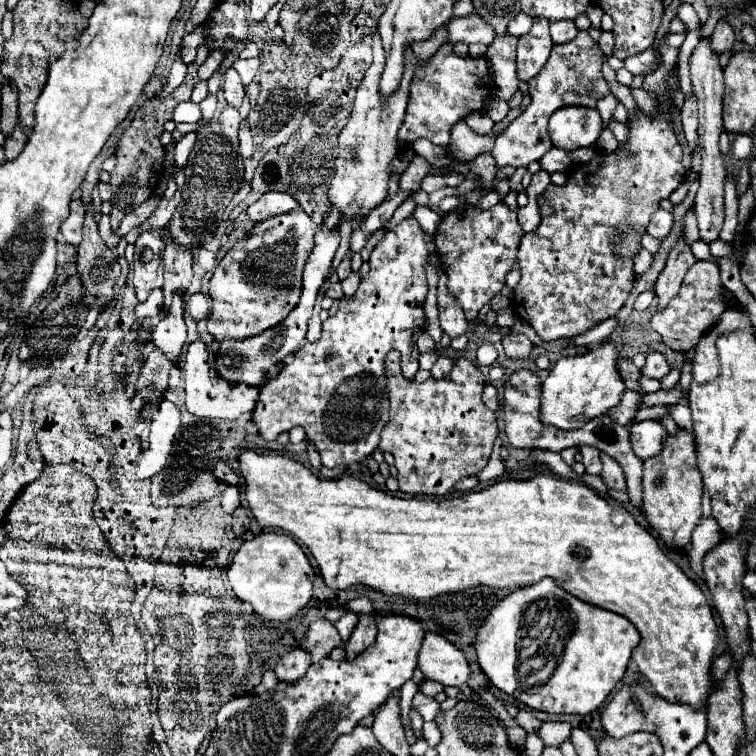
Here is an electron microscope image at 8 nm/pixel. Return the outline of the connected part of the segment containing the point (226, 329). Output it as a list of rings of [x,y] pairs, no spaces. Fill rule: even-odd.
[[[299,207],[295,213],[275,215],[267,221],[255,223],[255,227],[235,243],[235,247],[221,259],[209,279],[209,299],[211,299],[211,317],[207,321],[207,331],[217,339],[247,339],[259,335],[261,331],[277,325],[289,311],[297,305],[301,295],[301,273],[303,265],[313,249],[313,235],[317,225],[313,219]]]

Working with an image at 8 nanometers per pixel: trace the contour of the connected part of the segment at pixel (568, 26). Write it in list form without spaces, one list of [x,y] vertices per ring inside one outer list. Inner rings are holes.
[[[555,21],[555,23],[551,23],[551,37],[553,37],[555,45],[573,41],[577,33],[579,31],[577,31],[577,27],[575,27],[573,21]]]

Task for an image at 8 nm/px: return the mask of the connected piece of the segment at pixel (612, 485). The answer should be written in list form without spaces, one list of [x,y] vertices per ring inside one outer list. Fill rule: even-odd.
[[[601,455],[603,461],[603,471],[601,471],[601,479],[605,481],[605,485],[609,489],[617,489],[617,491],[625,491],[625,477],[623,477],[623,469],[619,467],[619,463],[613,461],[613,457],[609,455]]]

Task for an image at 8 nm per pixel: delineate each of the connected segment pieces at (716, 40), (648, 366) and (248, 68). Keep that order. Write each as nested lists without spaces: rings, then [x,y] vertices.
[[[719,21],[713,35],[711,35],[711,47],[713,51],[717,53],[723,53],[727,49],[731,49],[735,41],[735,33],[733,33],[733,27],[727,23],[727,21]]]
[[[657,351],[647,353],[645,367],[641,369],[641,375],[643,377],[651,377],[651,379],[661,379],[667,373],[669,373],[669,365],[667,365],[665,357],[661,353],[657,353]]]
[[[237,59],[237,61],[233,63],[233,67],[235,67],[237,73],[241,75],[243,85],[249,85],[249,83],[253,81],[253,77],[255,77],[257,67],[259,67],[259,59]]]

